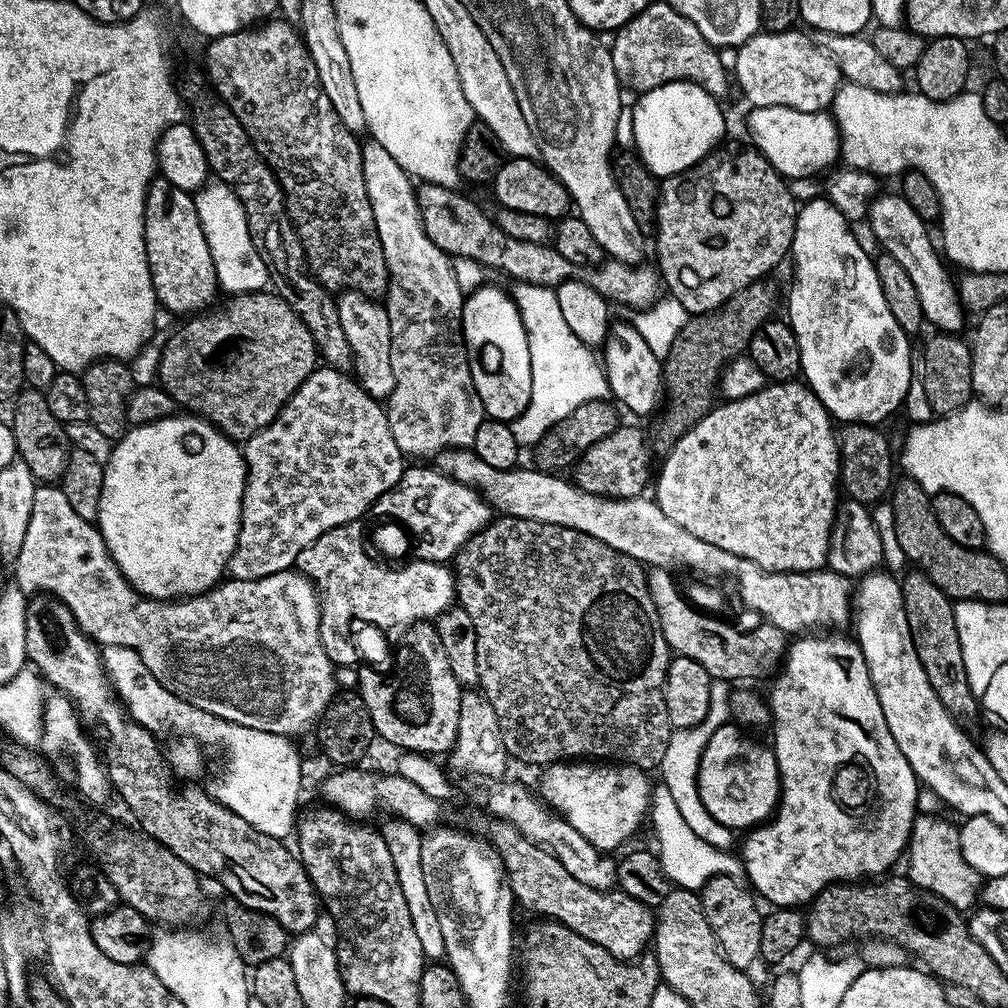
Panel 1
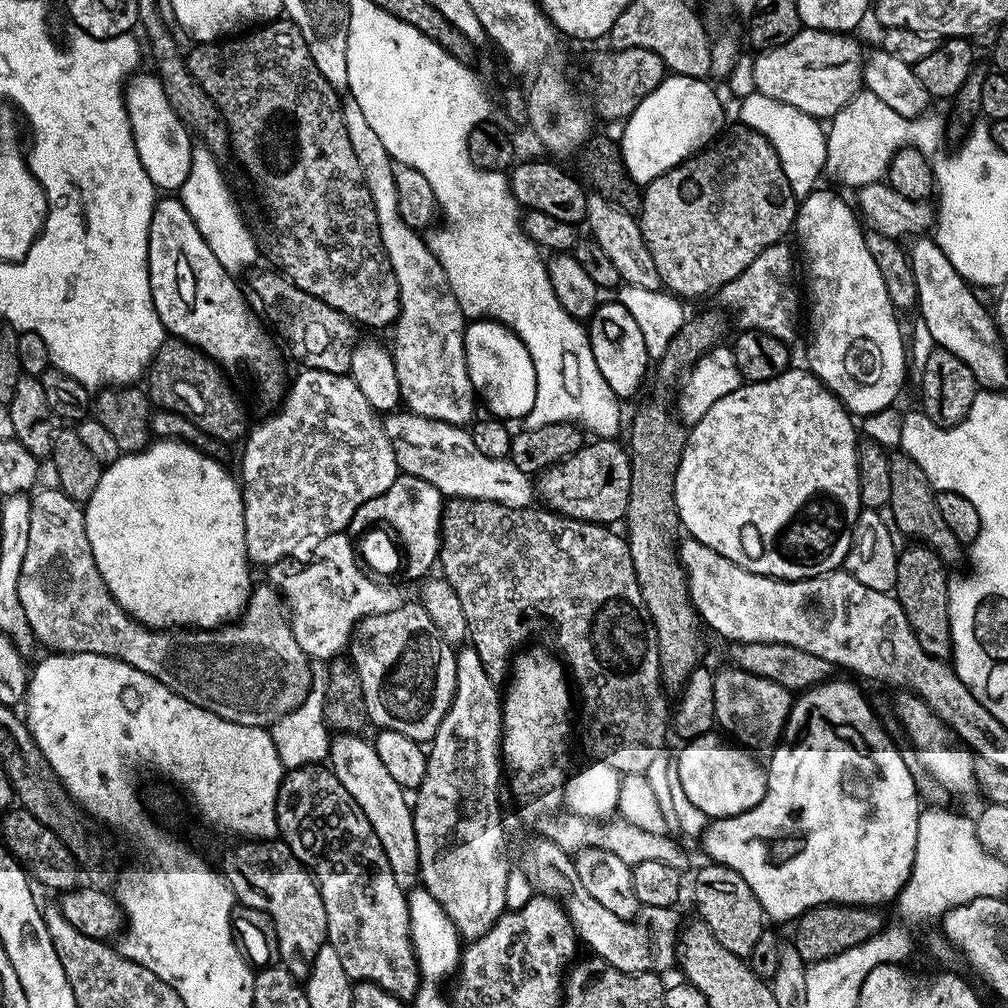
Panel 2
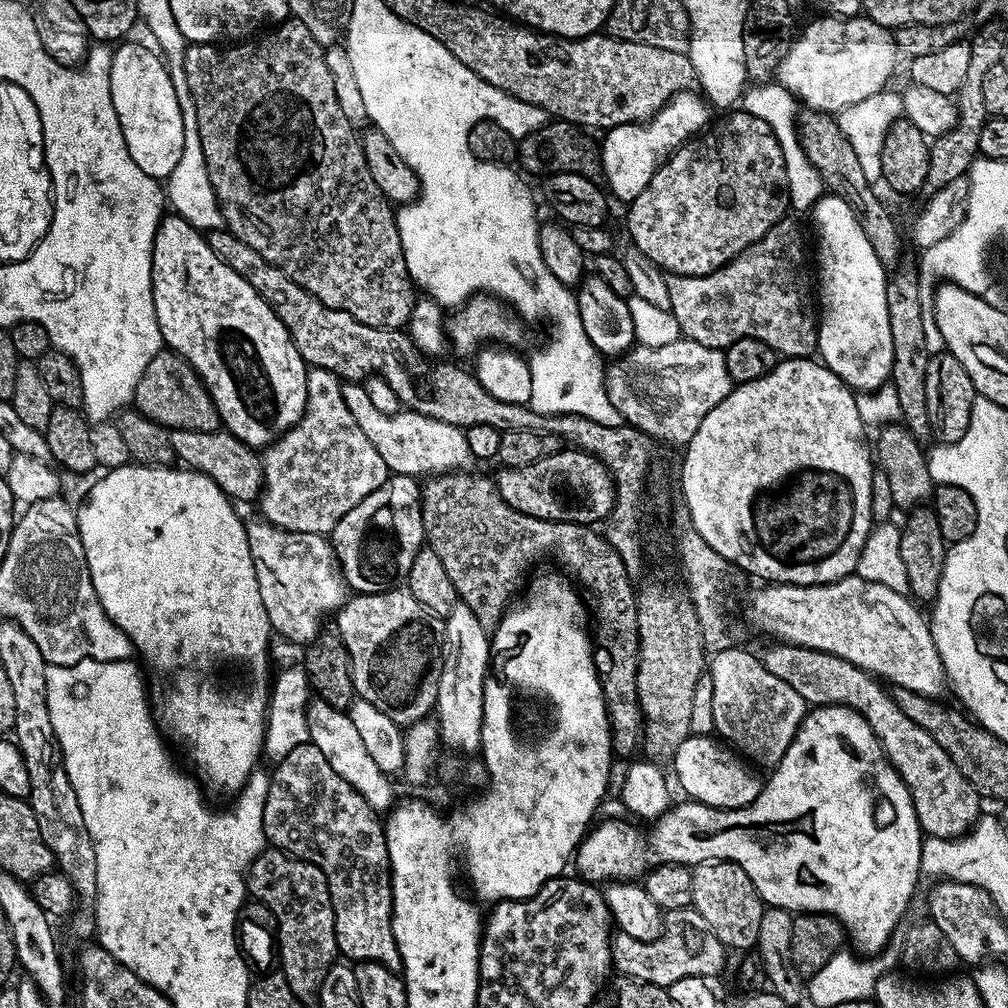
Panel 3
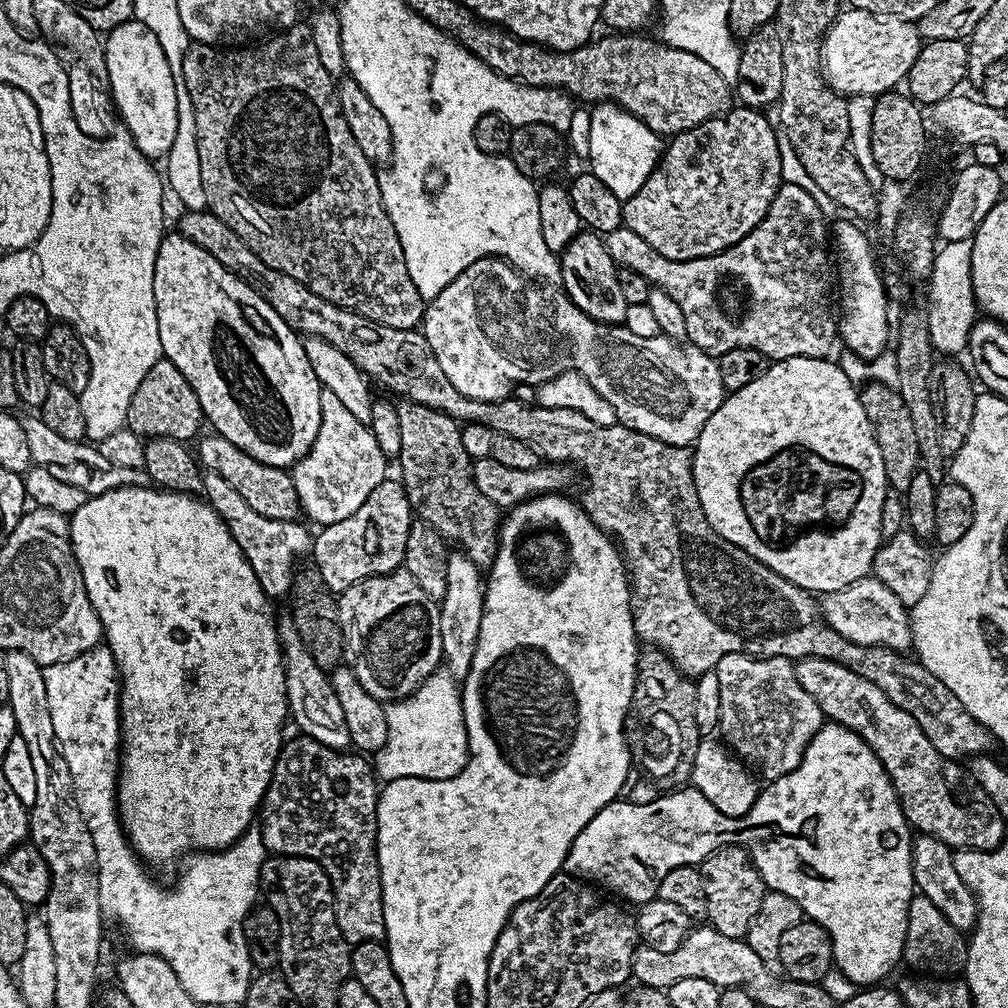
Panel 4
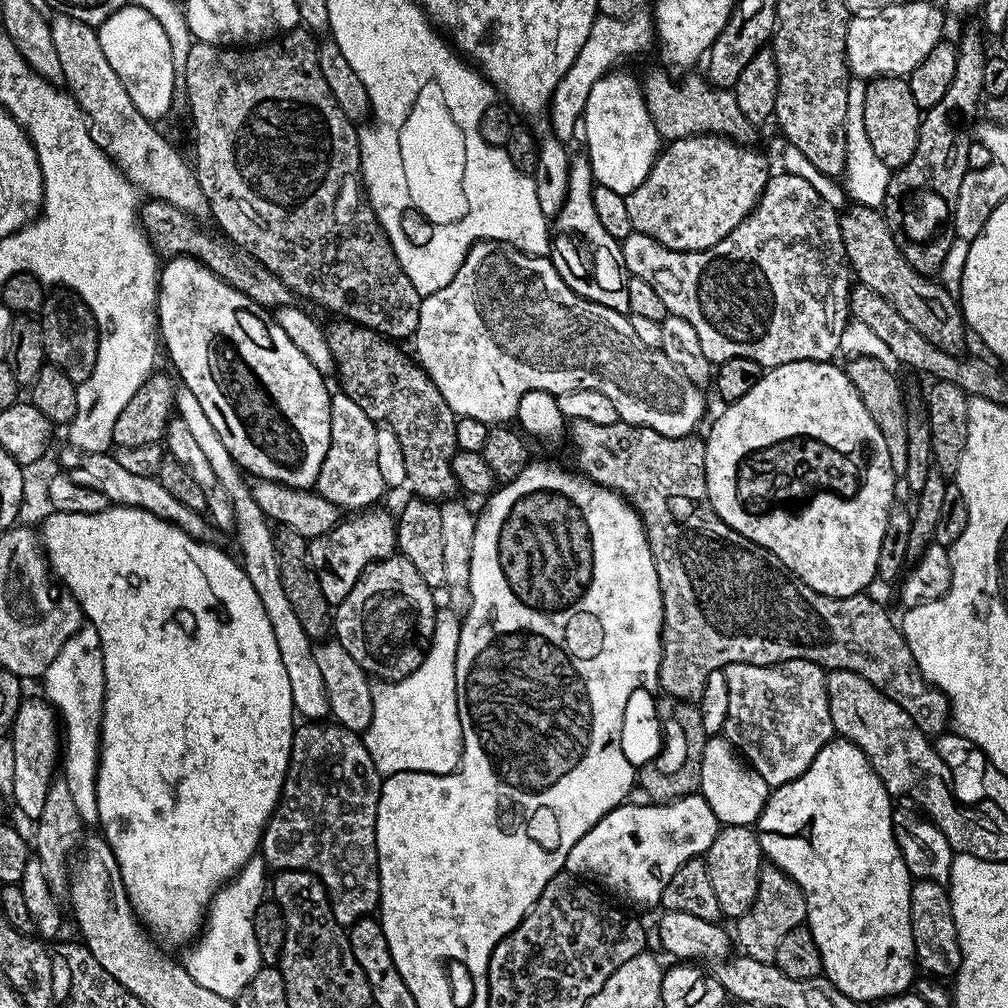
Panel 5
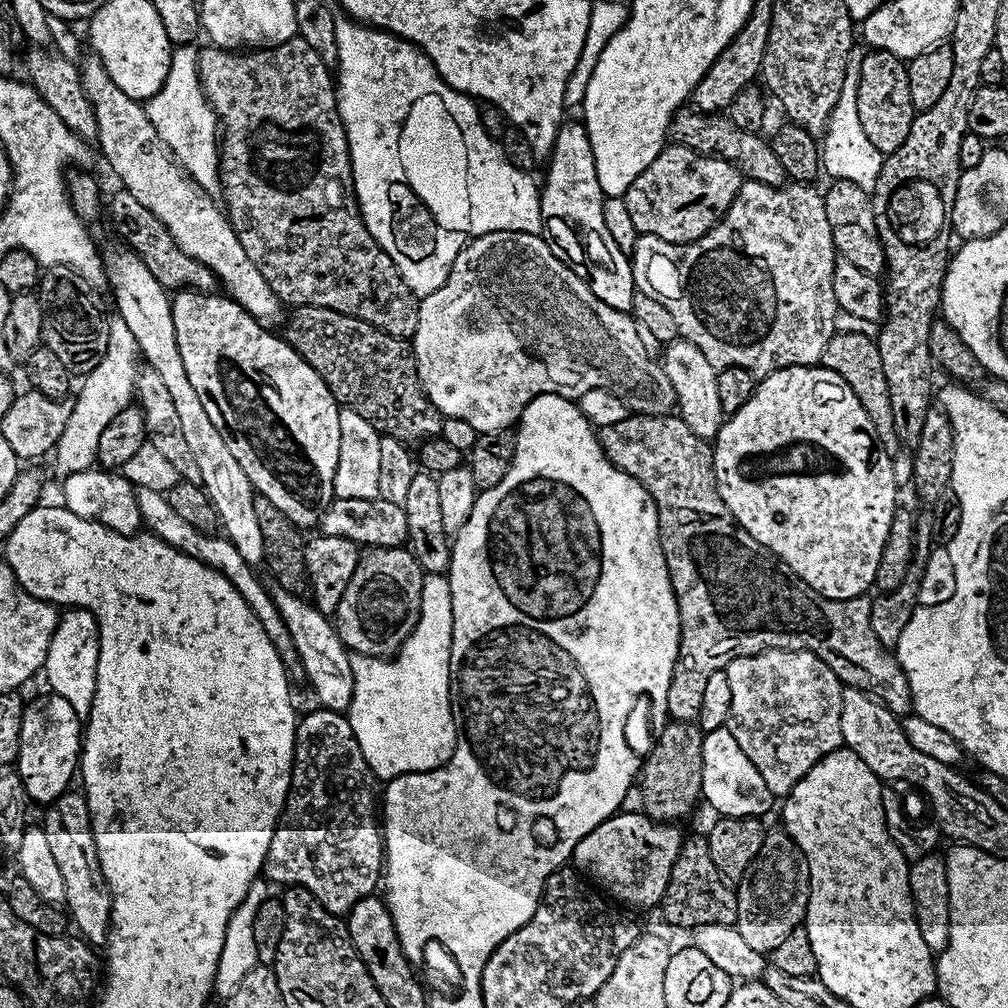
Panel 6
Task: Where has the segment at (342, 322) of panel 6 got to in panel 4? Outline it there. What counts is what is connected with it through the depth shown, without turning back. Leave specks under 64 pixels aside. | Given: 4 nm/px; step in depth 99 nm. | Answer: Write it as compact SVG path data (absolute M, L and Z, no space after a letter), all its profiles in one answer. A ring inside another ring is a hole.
M400 402L395 407L402 430L398 476L413 513L434 526L449 545L455 546L475 564L491 565L496 557L502 512L474 486L472 460L462 447L461 425L454 418L421 404Z

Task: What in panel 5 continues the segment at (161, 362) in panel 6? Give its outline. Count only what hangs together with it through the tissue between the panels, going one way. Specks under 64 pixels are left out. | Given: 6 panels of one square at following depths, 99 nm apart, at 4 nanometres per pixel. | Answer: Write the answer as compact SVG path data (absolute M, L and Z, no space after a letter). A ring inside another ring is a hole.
M183 386L176 388L174 412L178 419L186 422L191 436L197 440L199 448L204 451L211 468L214 469L214 475L217 476L218 482L222 482L222 490L226 490L226 494L230 498L236 519L234 537L236 536L237 542L240 543L241 557L239 556L239 559L242 561L246 578L250 580L250 586L254 586L254 591L262 601L262 607L266 610L266 618L270 618L270 626L274 629L274 638L278 641L278 654L282 654L282 666L286 666L286 674L290 677L290 698L293 709L299 715L301 712L305 721L323 721L329 715L326 688L322 682L322 674L318 671L314 642L308 637L306 630L302 630L302 622L298 622L294 609L286 599L286 590L282 590L282 576L278 574L278 550L274 550L272 541L273 525L268 517L262 514L262 510L258 510L258 502L254 502L245 473L230 454L230 450L226 450L222 438L218 438L218 430L214 430L210 418L206 418L206 414L203 412L198 398L194 398L194 394L190 394L188 388Z

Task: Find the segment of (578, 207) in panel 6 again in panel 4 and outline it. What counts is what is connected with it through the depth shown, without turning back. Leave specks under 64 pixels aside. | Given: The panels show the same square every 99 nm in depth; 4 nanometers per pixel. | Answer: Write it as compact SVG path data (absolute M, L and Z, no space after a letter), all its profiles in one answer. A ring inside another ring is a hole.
M582 230L574 238L574 242L570 242L570 246L559 253L558 259L560 284L574 302L574 306L578 306L578 310L603 324L623 325L629 304L622 295L622 289L618 287L618 265L610 258L603 239L591 230Z

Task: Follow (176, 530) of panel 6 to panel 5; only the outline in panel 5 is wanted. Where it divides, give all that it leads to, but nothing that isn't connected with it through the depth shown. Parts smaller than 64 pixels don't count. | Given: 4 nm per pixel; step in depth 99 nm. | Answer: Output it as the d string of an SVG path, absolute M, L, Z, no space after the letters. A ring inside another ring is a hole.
M64 446L60 452L60 464L63 471L78 486L86 486L90 490L98 490L110 502L126 508L141 508L174 526L178 526L190 538L201 540L203 544L223 545L226 540L225 533L221 532L205 513L190 510L190 506L182 506L166 486L155 476L143 476L142 474L129 474L122 470L122 465L116 461L115 455L108 452L83 452L71 446Z

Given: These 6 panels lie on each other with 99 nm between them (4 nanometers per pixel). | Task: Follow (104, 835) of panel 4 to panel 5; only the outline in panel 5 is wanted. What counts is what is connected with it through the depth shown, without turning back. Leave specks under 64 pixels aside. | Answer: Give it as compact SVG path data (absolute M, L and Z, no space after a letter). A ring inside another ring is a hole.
M82 626L73 634L66 642L66 646L62 646L62 650L58 650L58 658L54 658L54 662L50 662L50 666L42 677L44 689L43 695L51 704L58 717L59 723L64 723L64 744L62 740L62 750L64 746L64 772L62 772L62 779L66 782L67 788L70 790L70 795L74 801L74 807L78 810L81 821L85 825L95 825L98 821L98 802L96 801L96 771L100 765L100 723L102 722L102 710L104 709L104 659L102 658L102 650L100 649L100 639L98 638L98 630L94 630L91 626ZM252 856L244 867L220 888L213 896L206 913L206 923L199 933L198 939L191 945L192 953L186 959L186 967L190 978L198 982L198 986L206 986L206 990L214 990L214 994L222 994L222 998L235 1000L238 994L254 978L261 968L258 942L254 942L254 910L266 899L266 865L263 856Z

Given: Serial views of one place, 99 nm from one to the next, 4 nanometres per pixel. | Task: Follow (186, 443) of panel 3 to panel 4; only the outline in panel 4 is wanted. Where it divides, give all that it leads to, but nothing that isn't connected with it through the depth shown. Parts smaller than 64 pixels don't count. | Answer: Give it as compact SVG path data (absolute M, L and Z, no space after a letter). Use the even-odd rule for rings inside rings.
M201 435L198 440L198 461L201 469L218 474L222 482L230 482L230 486L238 490L246 506L250 506L250 510L258 510L258 514L263 514L266 518L294 520L301 515L302 509L296 487L285 469L266 466L266 462L258 462L258 458L250 458L250 454L238 450L238 446L234 446L234 442L230 442L225 436L211 435Z

